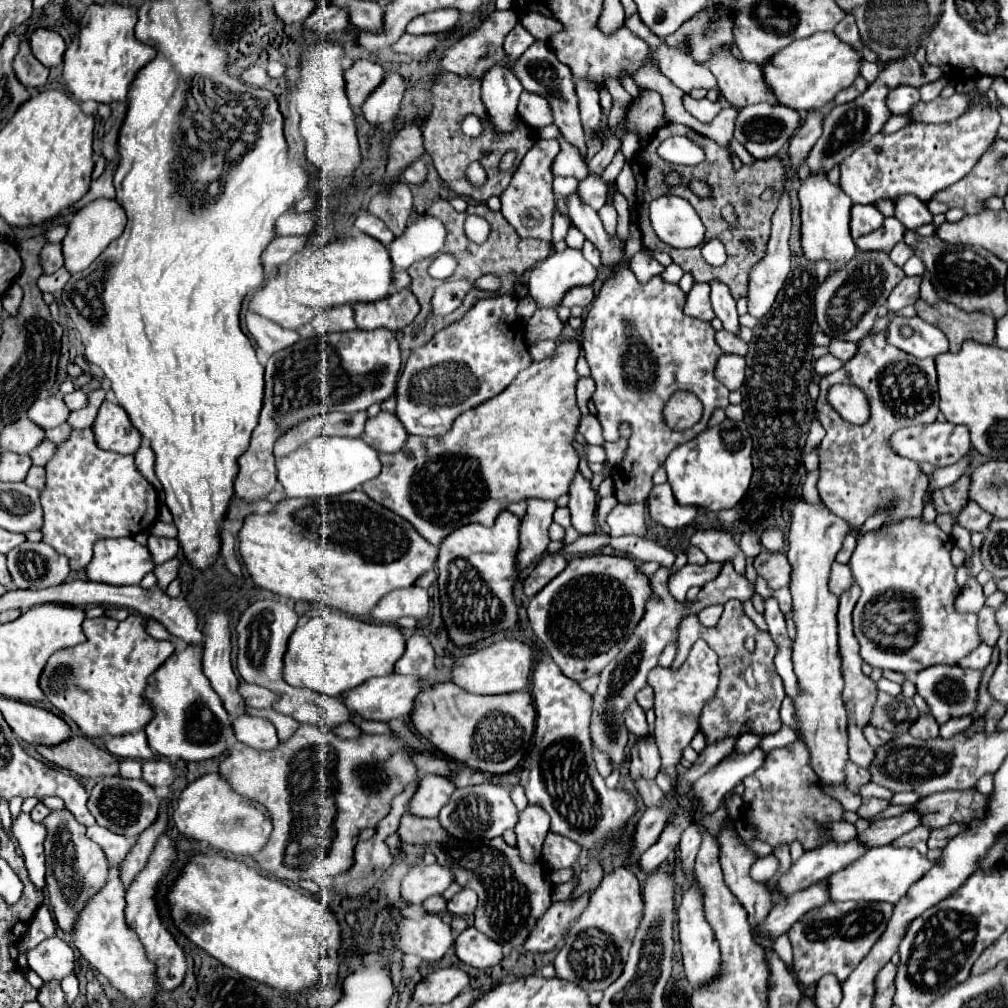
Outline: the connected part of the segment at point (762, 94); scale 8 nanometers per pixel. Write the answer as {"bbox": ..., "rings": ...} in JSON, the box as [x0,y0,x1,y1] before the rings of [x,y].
{"bbox":[708,49,778,109],"rings":[[[720,49],[708,67],[718,79],[720,95],[728,105],[742,109],[754,103],[778,103],[774,93],[766,89],[766,79],[762,79],[762,69],[756,63],[746,63],[728,49]]]}

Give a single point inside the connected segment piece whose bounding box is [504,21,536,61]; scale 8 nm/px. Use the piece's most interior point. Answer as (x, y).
(518, 40)

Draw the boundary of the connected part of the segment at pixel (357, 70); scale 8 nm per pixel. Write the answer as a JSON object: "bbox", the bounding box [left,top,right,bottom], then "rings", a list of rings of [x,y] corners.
{"bbox":[346,59,384,107],"rings":[[[358,59],[346,73],[346,95],[352,107],[360,107],[372,89],[380,85],[384,77],[384,69],[368,59]]]}

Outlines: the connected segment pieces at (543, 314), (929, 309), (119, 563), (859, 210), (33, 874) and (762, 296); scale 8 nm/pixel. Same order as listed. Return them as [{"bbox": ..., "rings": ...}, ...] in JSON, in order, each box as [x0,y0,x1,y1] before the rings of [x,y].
[{"bbox":[526,309,562,345],"rings":[[[536,309],[536,313],[530,317],[526,325],[526,341],[528,345],[534,345],[542,339],[556,341],[562,331],[562,321],[556,315],[556,309]]]},{"bbox":[914,299,996,351],"rings":[[[924,299],[914,303],[916,315],[944,331],[950,341],[950,351],[958,351],[964,339],[974,339],[978,343],[992,343],[994,341],[994,327],[996,319],[992,315],[984,315],[982,311],[966,313],[954,303],[946,303],[940,299],[934,305],[928,305]]]},{"bbox":[84,537,152,585],"rings":[[[130,537],[100,539],[94,545],[94,559],[84,567],[90,581],[110,585],[138,585],[152,569],[148,549]]]},{"bbox":[850,205,884,239],"rings":[[[852,205],[852,219],[850,229],[852,237],[858,239],[860,235],[868,235],[870,231],[876,231],[882,227],[884,215],[874,205]]]},{"bbox":[12,813,46,891],"rings":[[[22,813],[14,823],[12,823],[12,835],[18,841],[26,869],[30,873],[30,881],[36,885],[38,891],[44,891],[44,837],[46,837],[46,825],[44,823],[34,823],[30,815]]]},{"bbox":[748,193,790,319],"rings":[[[782,193],[780,197],[780,203],[778,203],[778,209],[774,213],[774,219],[772,219],[772,235],[770,235],[770,241],[768,241],[768,251],[766,255],[762,257],[762,261],[758,261],[752,271],[750,271],[750,289],[748,289],[748,313],[754,315],[756,319],[762,319],[778,291],[782,289],[786,277],[788,277],[788,271],[790,271],[790,249],[788,249],[788,239],[790,239],[790,195],[788,193]]]}]

